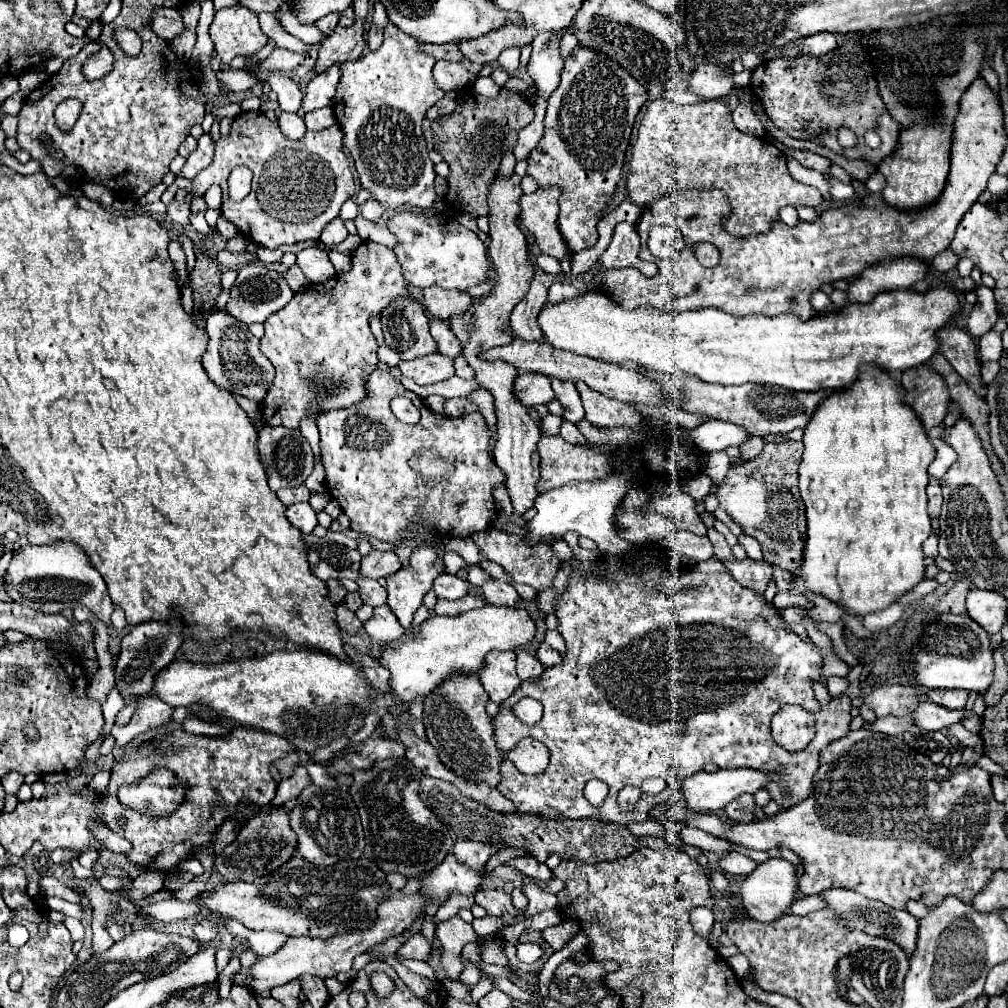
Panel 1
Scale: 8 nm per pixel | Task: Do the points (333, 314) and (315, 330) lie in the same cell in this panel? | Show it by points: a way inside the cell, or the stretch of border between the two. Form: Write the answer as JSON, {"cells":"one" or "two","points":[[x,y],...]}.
{"cells":"one","points":[[315,329]]}

